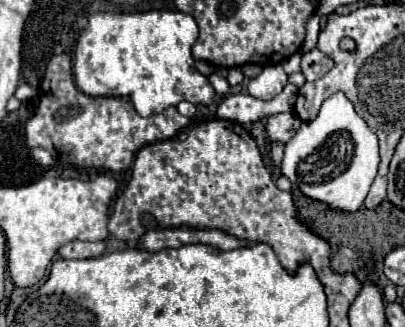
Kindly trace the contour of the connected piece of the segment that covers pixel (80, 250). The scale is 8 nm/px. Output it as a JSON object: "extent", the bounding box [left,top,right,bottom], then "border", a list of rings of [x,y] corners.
{"extent":[59,240,105,260],"border":[[[73,240],[67,242],[59,248],[59,254],[63,258],[75,258],[75,260],[83,260],[83,258],[95,258],[101,256],[105,252],[105,242],[81,242],[81,240]]]}

